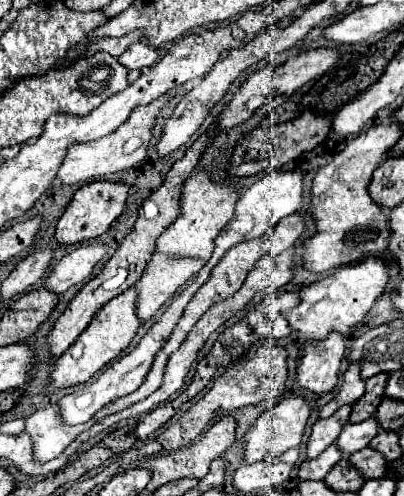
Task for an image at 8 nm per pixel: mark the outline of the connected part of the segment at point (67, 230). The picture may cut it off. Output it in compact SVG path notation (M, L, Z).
M99 180L99 182L91 182L91 184L83 186L81 190L75 192L71 204L67 206L61 220L57 222L55 240L59 244L77 244L77 242L85 242L85 240L101 236L103 232L107 232L111 222L123 212L125 200L127 200L127 186L125 184Z

